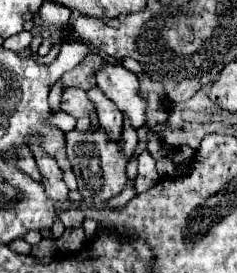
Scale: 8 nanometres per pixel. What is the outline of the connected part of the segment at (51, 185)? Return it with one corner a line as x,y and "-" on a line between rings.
30,141
36,165
42,173
42,185
46,187
46,195
56,203
56,207
64,209
68,203
68,189
62,181
62,171
58,167
58,163
50,157
46,157
46,153
42,153
42,149
38,149
38,145
34,141

